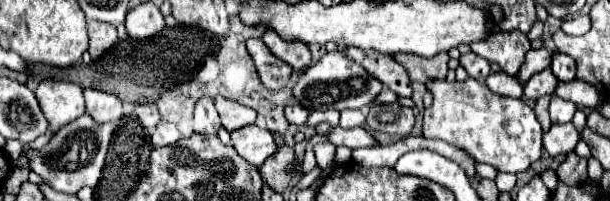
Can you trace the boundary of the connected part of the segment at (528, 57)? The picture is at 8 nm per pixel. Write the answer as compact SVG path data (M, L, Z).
M547 48L529 50L529 52L525 54L525 62L521 64L521 68L519 68L519 72L517 72L517 80L519 80L521 84L525 84L533 74L545 70L545 68L551 64L551 62L549 62L551 54L553 54L553 50L549 52Z

